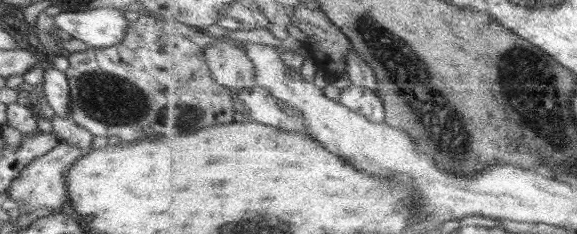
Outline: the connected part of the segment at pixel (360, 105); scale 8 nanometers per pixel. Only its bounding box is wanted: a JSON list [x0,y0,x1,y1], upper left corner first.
[339,84,385,124]

